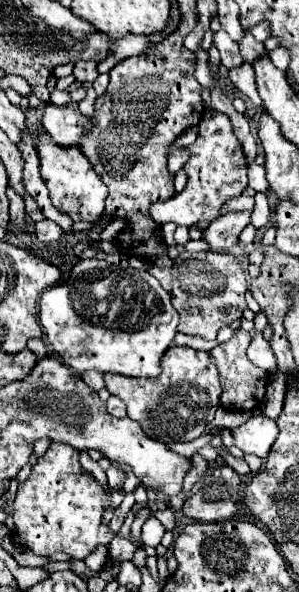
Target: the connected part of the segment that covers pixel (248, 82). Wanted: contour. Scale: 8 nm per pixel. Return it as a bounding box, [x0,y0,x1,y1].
[230,63,262,105]

